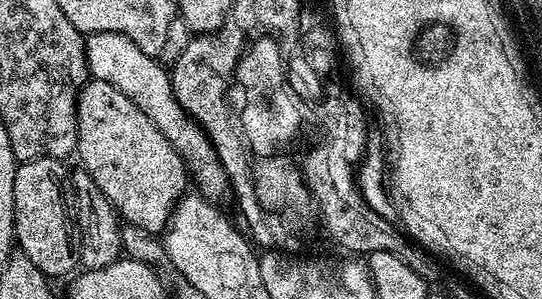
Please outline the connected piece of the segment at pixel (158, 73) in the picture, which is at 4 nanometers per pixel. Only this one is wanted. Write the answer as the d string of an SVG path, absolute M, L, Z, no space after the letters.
M101 31L90 34L86 38L87 72L94 80L109 83L109 87L117 87L125 99L130 99L149 115L149 123L155 123L162 135L169 139L169 143L180 153L189 170L190 180L194 188L208 199L219 199L229 189L227 172L219 161L207 132L200 125L191 120L191 116L177 103L177 95L173 95L170 74L158 58L145 55L133 39L125 35L117 35L113 31Z

